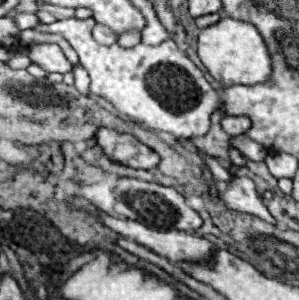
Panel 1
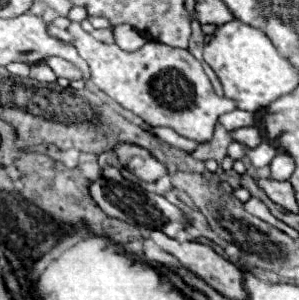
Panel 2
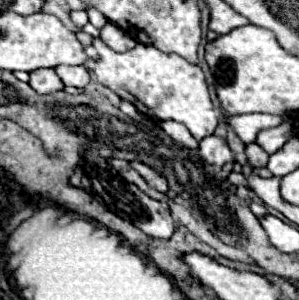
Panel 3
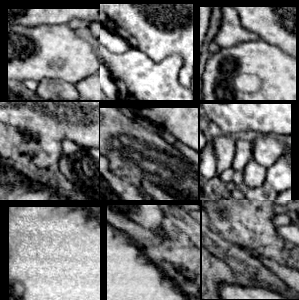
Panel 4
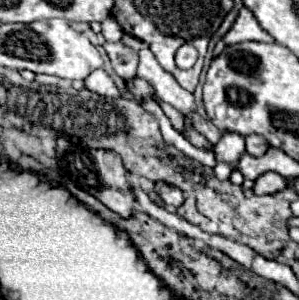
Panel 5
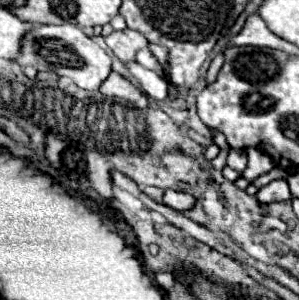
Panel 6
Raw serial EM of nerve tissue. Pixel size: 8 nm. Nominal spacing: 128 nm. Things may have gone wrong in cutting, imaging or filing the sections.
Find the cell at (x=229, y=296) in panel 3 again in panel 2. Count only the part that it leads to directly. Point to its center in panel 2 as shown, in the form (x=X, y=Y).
(x=224, y=276)

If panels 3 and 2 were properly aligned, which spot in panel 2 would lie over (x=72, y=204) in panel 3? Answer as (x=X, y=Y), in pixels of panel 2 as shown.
(x=72, y=204)

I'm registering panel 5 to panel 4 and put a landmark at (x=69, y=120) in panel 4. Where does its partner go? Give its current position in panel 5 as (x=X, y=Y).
(x=70, y=119)

